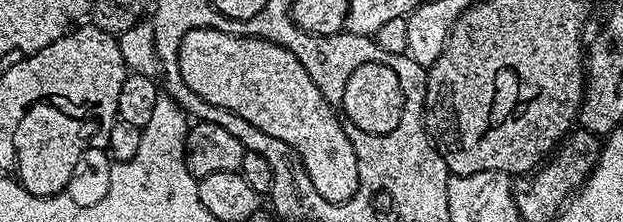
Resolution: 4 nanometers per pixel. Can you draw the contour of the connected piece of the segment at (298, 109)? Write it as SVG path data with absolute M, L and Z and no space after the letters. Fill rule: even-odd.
M194 28L186 32L178 47L178 68L185 84L207 104L221 106L264 130L270 137L285 141L301 158L309 180L321 198L340 204L356 193L360 184L360 168L342 119L289 48L263 37L235 36L226 29Z

